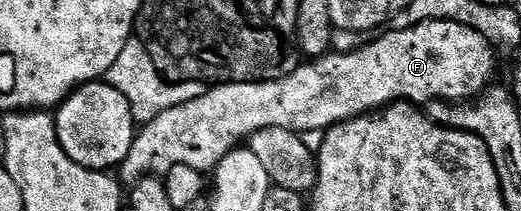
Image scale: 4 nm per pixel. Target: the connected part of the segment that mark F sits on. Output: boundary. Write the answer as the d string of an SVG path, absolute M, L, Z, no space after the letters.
M430 20L399 32L387 31L383 35L355 52L335 51L313 62L303 63L295 72L279 80L258 80L254 84L215 84L207 87L200 98L192 98L180 106L172 106L172 110L164 110L164 114L137 129L128 156L120 165L121 179L133 182L141 176L162 178L172 170L172 166L192 166L192 170L209 173L243 141L265 128L283 128L302 133L332 128L356 116L377 112L387 104L409 102L415 106L426 106L431 102L470 102L486 91L498 68L499 57L493 45L468 25Z

